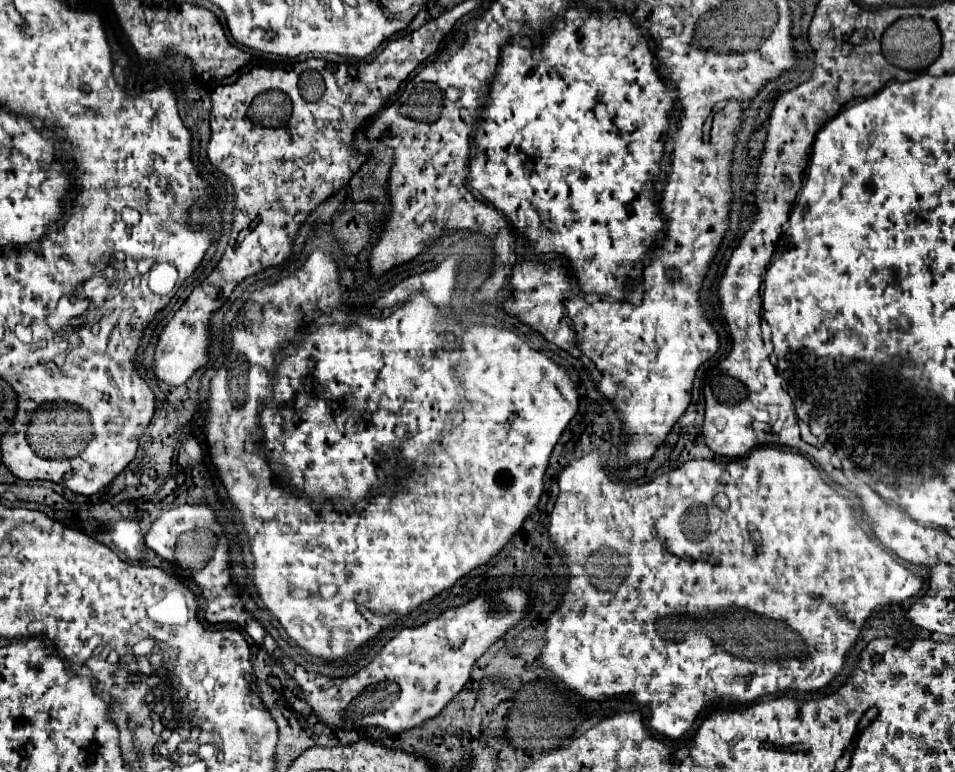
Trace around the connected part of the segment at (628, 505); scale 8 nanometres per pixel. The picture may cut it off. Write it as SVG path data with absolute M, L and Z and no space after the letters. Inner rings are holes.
M596 448L596 450L588 452L588 454L584 454L582 458L574 460L572 464L568 464L568 466L560 472L560 476L558 476L558 486L560 486L560 494L558 494L556 504L554 504L554 510L552 510L552 514L550 514L550 528L548 528L548 532L550 532L550 542L554 544L554 548L558 550L558 554L562 556L562 560L566 560L566 566L568 566L568 570L570 570L570 580L568 580L568 592L564 594L562 602L558 604L558 608L556 608L556 610L550 614L550 618L548 618L548 630L546 630L546 634L544 634L544 646L542 646L542 650L540 650L538 660L540 660L540 664L542 664L544 670L552 672L566 688L574 690L574 692L580 694L584 700L606 700L606 698L617 697L618 695L619 697L634 696L634 700L636 700L640 706L646 706L646 708L648 708L648 712L650 712L650 728L652 728L654 732L662 734L662 736L670 738L670 740L682 738L682 736L694 726L694 720L698 718L698 714L700 714L706 706L710 706L710 704L714 704L714 702L738 702L738 704L748 704L748 702L754 702L754 700L758 700L758 698L762 698L762 696L768 696L768 694L778 694L778 692L788 692L788 690L798 690L798 692L804 692L804 694L806 694L806 692L818 692L820 688L826 688L826 686L842 672L844 660L846 660L848 652L854 648L854 644L856 644L856 640L858 640L858 636L860 636L860 630L862 630L864 622L866 622L874 612L878 612L880 606L902 604L904 600L912 598L914 594L920 592L920 588L922 588L922 584L924 584L924 578L922 578L920 574L916 574L916 572L910 570L910 568L906 568L908 560L902 560L902 558L900 558L896 552L892 552L890 548L882 548L882 546L880 546L882 545L881 542L876 540L871 525L865 520L860 499L843 486L837 484L830 486L826 484L826 482L820 478L818 469L810 460L806 460L806 458L800 456L800 454L782 452L782 450L776 450L776 448L756 448L756 450L752 450L746 458L732 460L732 462L714 462L714 460L694 458L694 460L684 462L680 468L670 470L670 472L666 472L666 474L662 474L662 476L658 476L658 478L654 478L654 480L650 480L650 482L636 484L636 486L628 486L628 484L612 482L612 480L608 478L608 474L604 472L602 454L600 454L600 450ZM718 492L724 492L724 494L730 498L730 510L720 510L720 508L716 508L716 506L712 504L712 498L714 498ZM750 539L752 539L753 545L757 546L755 552L745 550L746 546L748 549L751 546Z

